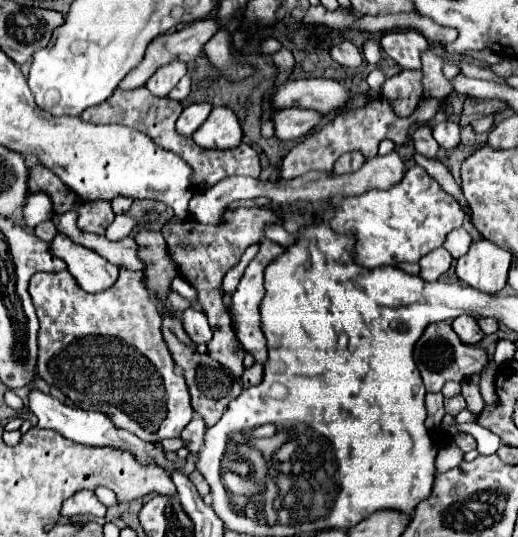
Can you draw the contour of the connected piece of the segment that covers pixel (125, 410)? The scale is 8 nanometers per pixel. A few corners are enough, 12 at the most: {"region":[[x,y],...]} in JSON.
{"region":[[36,272],[38,376],[158,444],[192,420],[142,272]]}

